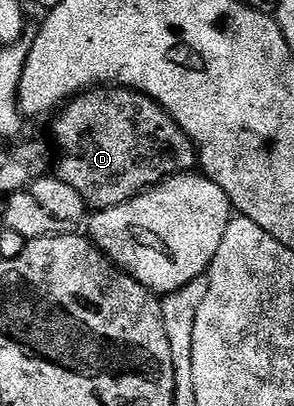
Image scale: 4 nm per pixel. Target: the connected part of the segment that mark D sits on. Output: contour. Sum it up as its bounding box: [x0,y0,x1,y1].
[50,85,197,211]

